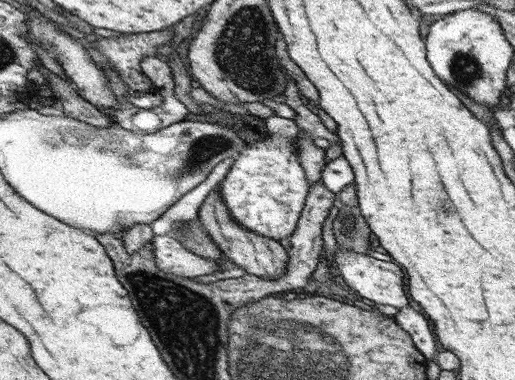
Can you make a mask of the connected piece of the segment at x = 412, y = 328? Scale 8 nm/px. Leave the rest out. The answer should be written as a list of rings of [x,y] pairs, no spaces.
[[[409,303],[399,308],[393,317],[395,322],[411,337],[415,348],[428,361],[436,350],[435,339],[433,339],[433,333],[429,331],[430,323],[427,317],[411,308]]]

